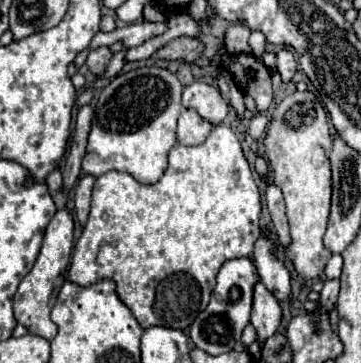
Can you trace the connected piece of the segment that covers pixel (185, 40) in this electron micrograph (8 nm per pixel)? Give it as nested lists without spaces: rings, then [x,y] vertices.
[[[179,37],[159,51],[153,53],[153,59],[177,59],[177,61],[193,61],[201,55],[203,45],[191,37]]]

